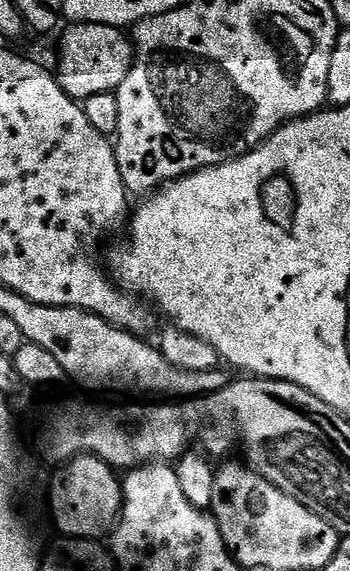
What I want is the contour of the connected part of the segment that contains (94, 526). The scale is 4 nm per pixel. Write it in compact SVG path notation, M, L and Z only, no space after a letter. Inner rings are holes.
M85 454L75 456L55 471L56 477L52 480L52 489L46 492L46 500L50 505L50 520L56 523L61 537L103 541L115 529L124 503L122 480L117 469L94 455Z

